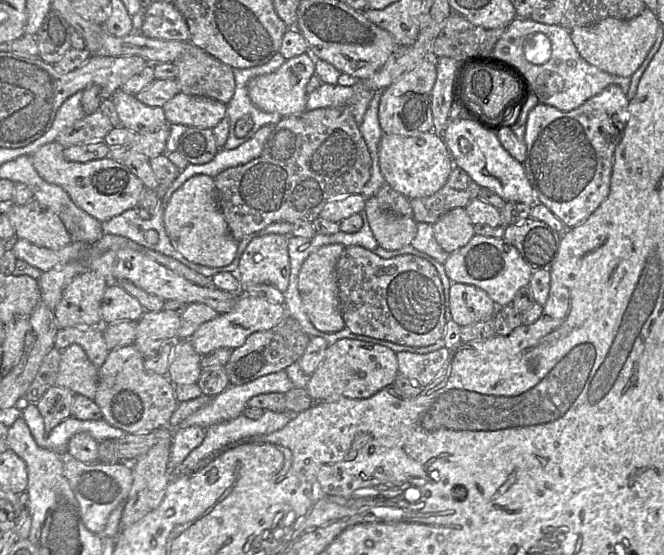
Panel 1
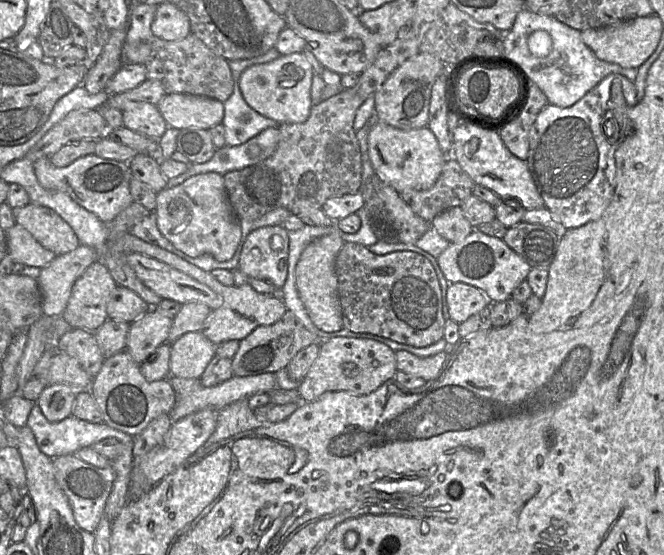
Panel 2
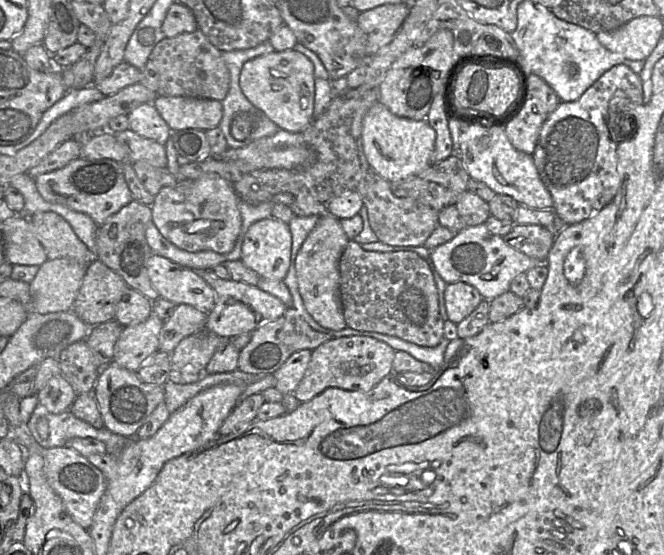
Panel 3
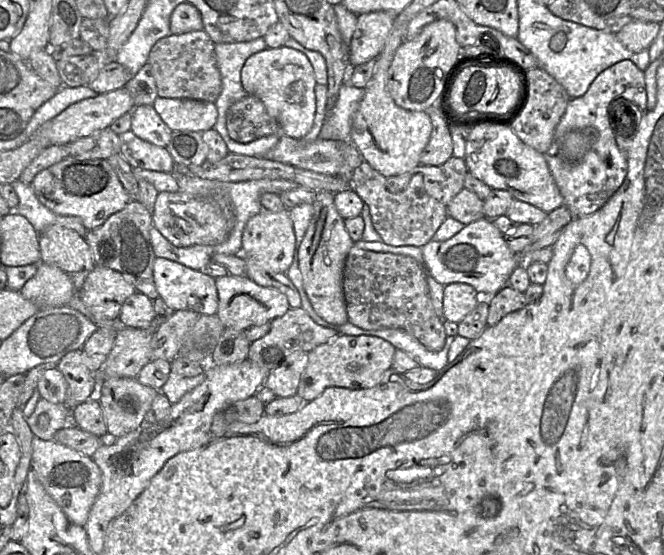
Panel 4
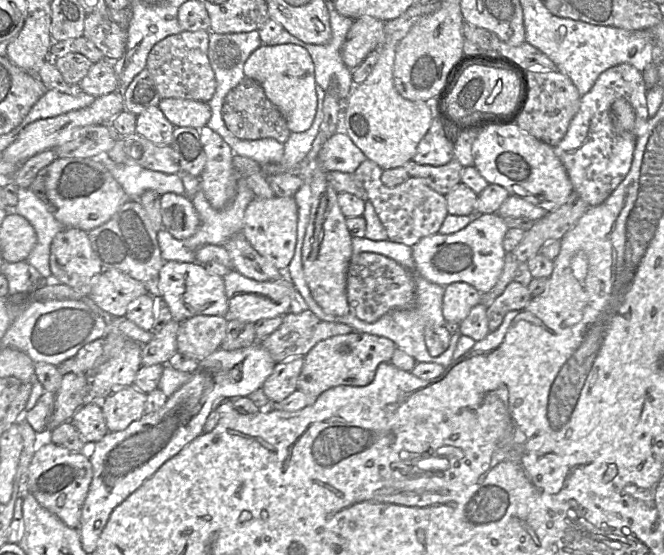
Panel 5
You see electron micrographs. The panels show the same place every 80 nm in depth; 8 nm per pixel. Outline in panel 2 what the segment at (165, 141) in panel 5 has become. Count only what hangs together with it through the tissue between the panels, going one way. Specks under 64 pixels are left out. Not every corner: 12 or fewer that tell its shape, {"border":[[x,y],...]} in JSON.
{"border":[[129,102],[124,127],[159,140],[168,127],[157,106]]}

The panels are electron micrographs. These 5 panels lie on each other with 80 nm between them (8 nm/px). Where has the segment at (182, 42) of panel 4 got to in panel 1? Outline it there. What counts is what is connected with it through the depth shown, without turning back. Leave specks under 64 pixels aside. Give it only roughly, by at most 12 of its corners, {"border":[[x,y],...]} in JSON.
{"border":[[187,44],[173,63],[180,92],[225,105],[233,68]]}

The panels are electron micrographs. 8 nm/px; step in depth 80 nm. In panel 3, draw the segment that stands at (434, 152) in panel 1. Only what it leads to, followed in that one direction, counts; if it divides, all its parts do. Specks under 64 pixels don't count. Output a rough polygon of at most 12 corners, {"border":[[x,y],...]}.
{"border":[[377,101],[360,138],[388,182],[430,165],[436,134],[426,120]]}

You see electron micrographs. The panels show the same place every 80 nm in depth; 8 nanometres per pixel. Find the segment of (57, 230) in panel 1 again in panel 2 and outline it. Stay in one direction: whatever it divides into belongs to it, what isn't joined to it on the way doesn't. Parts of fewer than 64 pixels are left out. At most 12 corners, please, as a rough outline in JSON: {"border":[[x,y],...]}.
{"border":[[48,207],[14,208],[15,223],[56,255],[81,245]]}

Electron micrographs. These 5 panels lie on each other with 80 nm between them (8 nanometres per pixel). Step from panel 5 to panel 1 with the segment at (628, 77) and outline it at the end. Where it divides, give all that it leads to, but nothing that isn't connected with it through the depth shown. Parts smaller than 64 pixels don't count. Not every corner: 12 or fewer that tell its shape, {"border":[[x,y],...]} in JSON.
{"border":[[630,100],[528,114],[523,167],[566,229],[609,195]]}

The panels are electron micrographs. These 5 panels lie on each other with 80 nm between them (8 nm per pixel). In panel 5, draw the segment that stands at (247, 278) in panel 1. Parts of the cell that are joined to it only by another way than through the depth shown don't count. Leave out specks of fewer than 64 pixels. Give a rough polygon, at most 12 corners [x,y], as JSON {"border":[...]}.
{"border":[[255,197],[242,234],[285,272],[294,256],[294,197]]}

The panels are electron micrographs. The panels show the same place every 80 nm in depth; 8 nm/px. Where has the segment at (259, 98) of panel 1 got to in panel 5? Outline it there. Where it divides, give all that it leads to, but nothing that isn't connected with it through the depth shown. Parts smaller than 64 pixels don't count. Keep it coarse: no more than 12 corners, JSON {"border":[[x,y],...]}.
{"border":[[262,44],[244,64],[292,133],[317,111],[314,64],[295,44]]}

